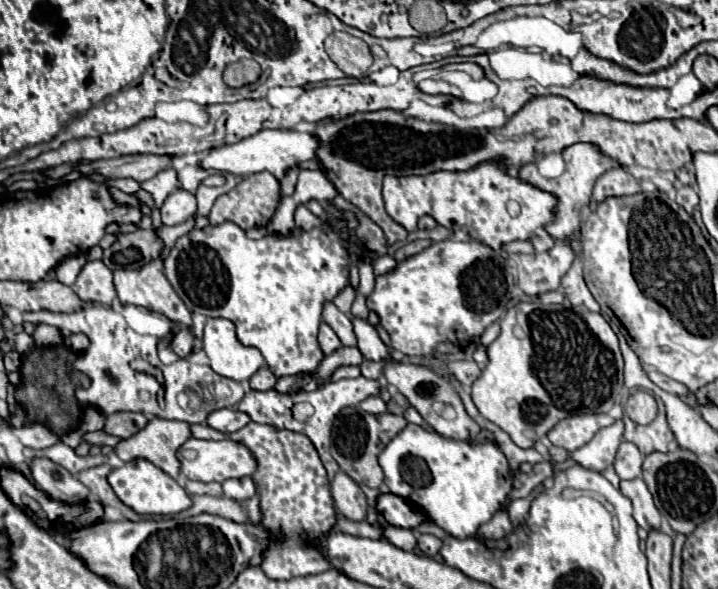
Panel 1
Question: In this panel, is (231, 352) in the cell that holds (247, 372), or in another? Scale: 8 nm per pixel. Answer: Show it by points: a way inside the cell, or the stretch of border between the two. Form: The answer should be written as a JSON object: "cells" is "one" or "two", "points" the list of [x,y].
{"cells":"one","points":[[244,364]]}

